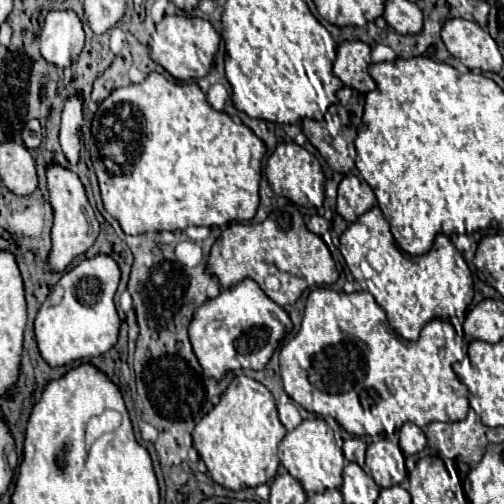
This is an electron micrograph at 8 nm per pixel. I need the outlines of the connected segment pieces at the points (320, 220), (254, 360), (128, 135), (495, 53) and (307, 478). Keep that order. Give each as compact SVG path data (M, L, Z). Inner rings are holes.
M317 214L312 216L307 224L307 228L309 229L309 231L321 237L330 230L330 227L331 223L323 216Z
M243 279L231 289L221 289L217 297L195 311L189 323L189 341L203 373L223 379L227 371L263 369L283 339L285 327L291 327L287 311L271 301L253 279Z
M149 73L147 79L139 85L127 85L115 89L103 103L99 103L99 109L93 117L91 125L93 133L93 143L91 143L91 161L101 185L101 195L103 195L103 205L107 213L111 213L121 229L127 235L139 235L139 233L151 233L151 231L183 231L189 225L205 225L205 227L223 227L233 221L251 221L257 205L259 205L259 181L261 181L261 159L265 155L265 143L243 123L235 123L227 113L215 111L207 99L205 93L197 83L177 83L169 81L161 73Z
M449 19L441 29L447 51L467 69L499 73L503 65L501 51L493 37L475 21Z
M323 417L305 419L299 427L289 431L279 443L279 459L281 459L281 465L303 485L307 493L337 489L343 483L341 475L345 467L345 457L341 447L336 443L331 427L325 423Z

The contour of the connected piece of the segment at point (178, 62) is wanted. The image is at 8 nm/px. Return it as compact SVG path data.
M165 15L161 23L157 23L157 31L151 41L151 59L163 65L173 77L181 81L199 79L209 73L213 55L217 53L221 37L211 27L207 19L201 17L183 17L183 15Z

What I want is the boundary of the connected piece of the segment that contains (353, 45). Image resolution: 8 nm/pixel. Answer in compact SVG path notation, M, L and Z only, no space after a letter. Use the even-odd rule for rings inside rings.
M343 41L337 47L337 59L333 63L333 73L351 89L359 93L369 93L375 89L375 81L369 75L371 47L363 41Z

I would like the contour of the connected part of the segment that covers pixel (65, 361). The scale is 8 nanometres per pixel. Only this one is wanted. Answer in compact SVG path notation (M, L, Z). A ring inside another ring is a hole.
M97 255L81 261L59 279L55 291L59 289L61 297L51 293L35 317L37 347L49 367L63 367L99 357L117 343L119 315L113 305L113 295L119 285L119 275L119 267L109 255Z

